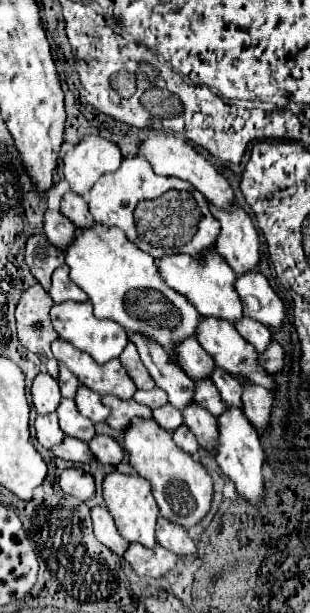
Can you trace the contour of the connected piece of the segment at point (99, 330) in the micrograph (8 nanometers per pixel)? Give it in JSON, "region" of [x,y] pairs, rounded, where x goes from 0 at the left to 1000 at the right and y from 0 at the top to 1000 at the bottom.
{"region":[[[245,491],[187,494],[161,504],[161,520],[168,520],[168,530],[200,553],[226,556],[258,573],[277,573],[290,582],[303,582],[310,592],[342,592],[355,586],[374,586],[413,560],[400,533],[387,533],[381,527],[368,527],[355,520],[303,517],[290,491],[277,491],[277,494],[245,494]]]}

